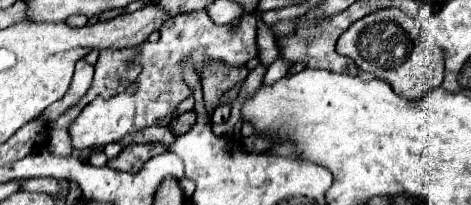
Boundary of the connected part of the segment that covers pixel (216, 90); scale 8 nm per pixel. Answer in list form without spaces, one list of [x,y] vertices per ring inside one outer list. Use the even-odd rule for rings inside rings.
[[[208,64],[202,72],[202,90],[204,90],[204,106],[206,112],[212,114],[214,108],[220,104],[220,98],[230,88],[242,84],[248,76],[248,68],[232,68],[226,64]]]

